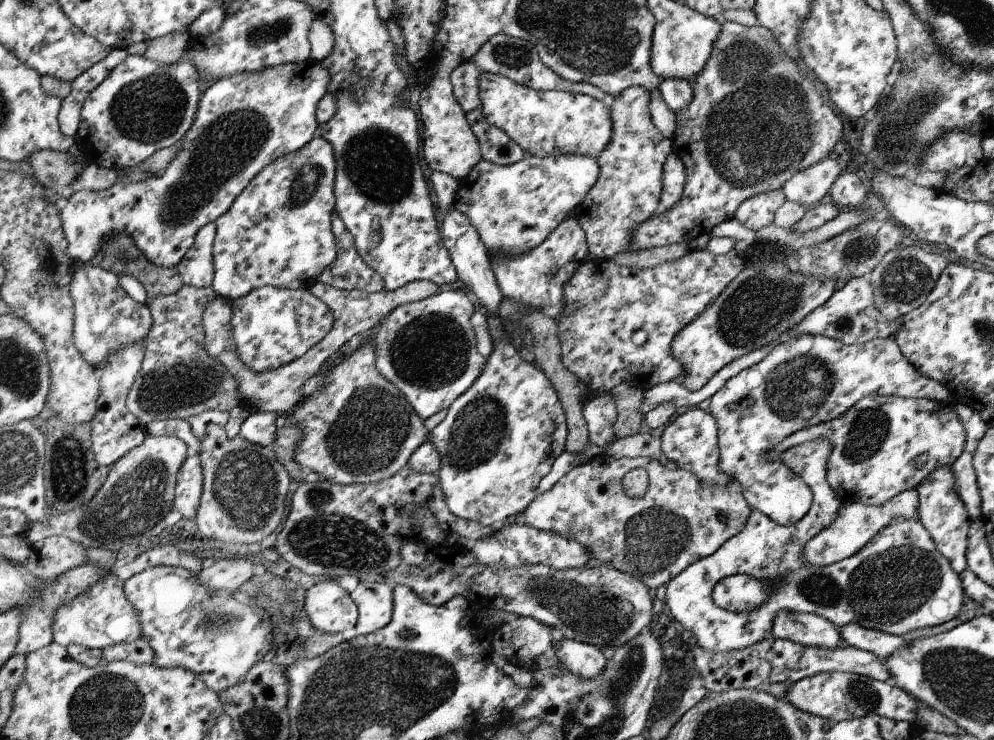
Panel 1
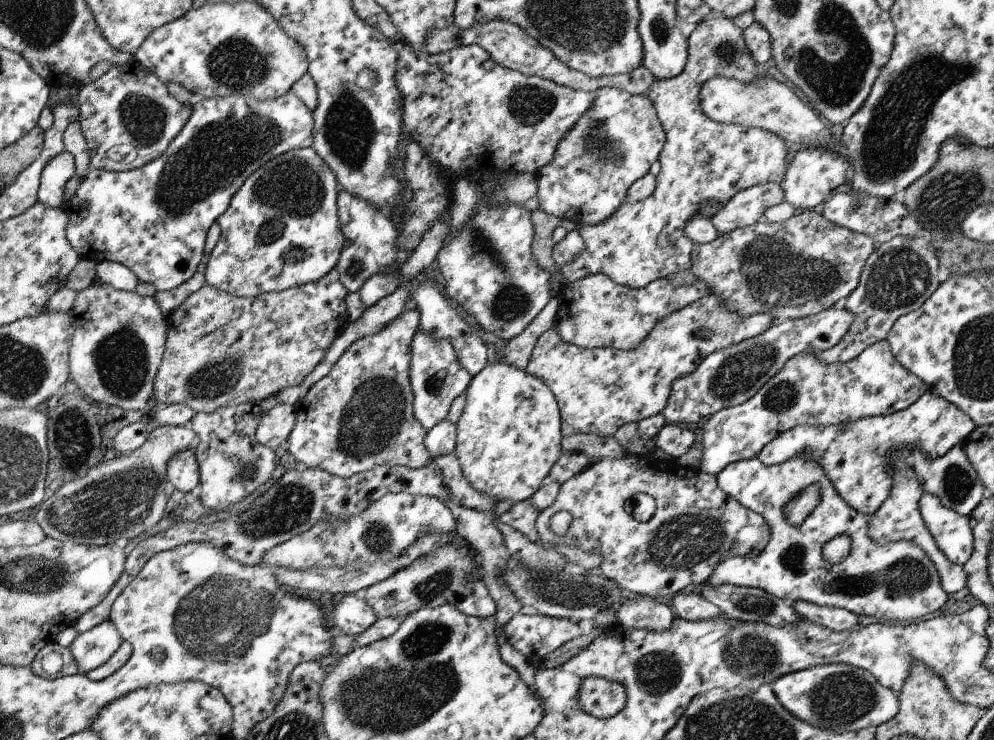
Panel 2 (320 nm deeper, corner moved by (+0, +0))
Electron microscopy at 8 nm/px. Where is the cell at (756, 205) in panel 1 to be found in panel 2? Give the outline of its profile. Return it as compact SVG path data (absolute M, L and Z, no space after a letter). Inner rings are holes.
M765 183L734 194L708 216L719 235L742 229L761 220L763 211L783 201L784 190L777 183Z

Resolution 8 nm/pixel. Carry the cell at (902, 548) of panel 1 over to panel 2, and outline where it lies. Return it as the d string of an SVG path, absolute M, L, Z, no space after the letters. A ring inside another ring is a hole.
M800 455L790 461L778 465L767 466L756 457L747 460L738 460L727 464L721 472L717 473L718 487L731 495L744 507L755 511L766 519L770 527L770 540L765 549L756 557L728 558L717 566L713 573L706 578L705 583L711 586L730 584L740 587L761 589L772 597L783 599L786 602L805 601L815 603L817 606L837 607L851 611L853 614L874 616L885 620L917 620L929 612L939 610L949 598L941 588L938 572L933 560L918 544L913 541L898 540L879 545L869 536L869 520L866 514L853 510L834 489L833 483L822 471L822 467L812 459ZM818 483L820 499L815 510L804 518L800 525L788 522L783 512L784 506L791 502L806 486ZM847 535L850 538L850 552L841 562L830 563L823 558L823 548L832 538Z

